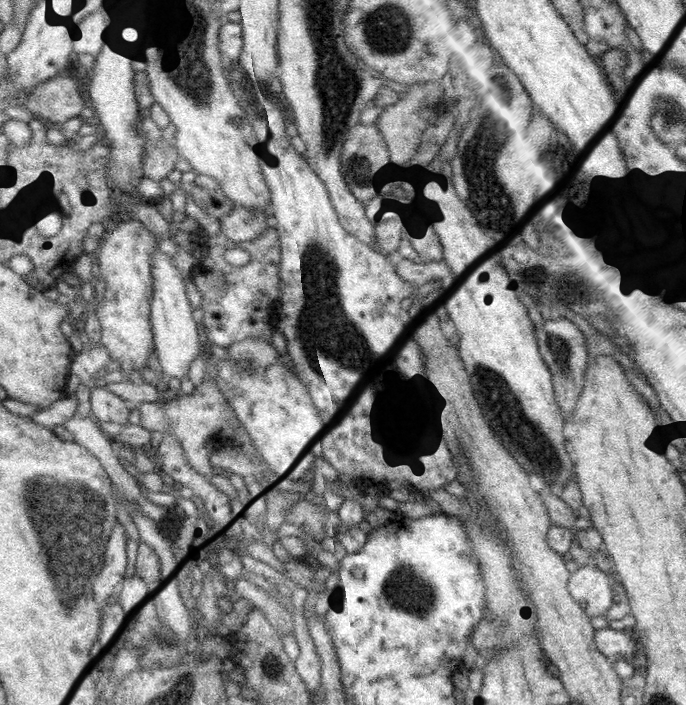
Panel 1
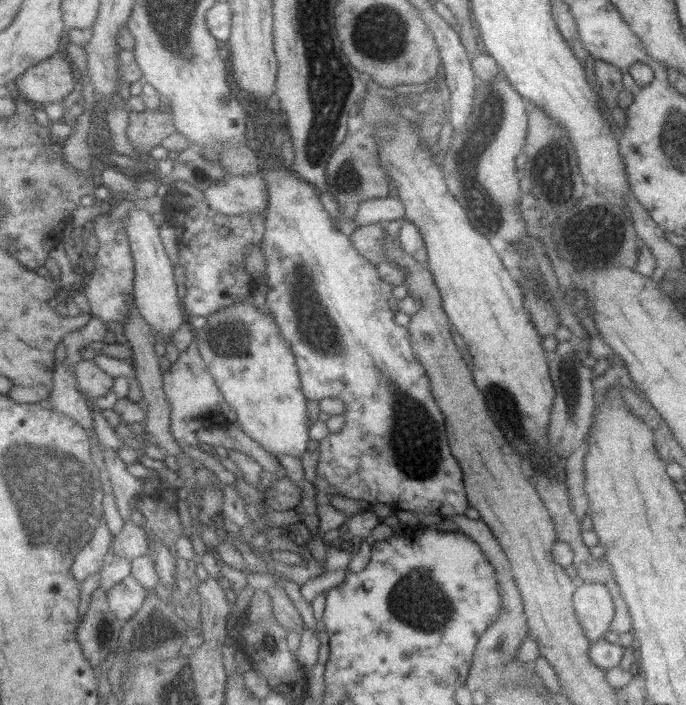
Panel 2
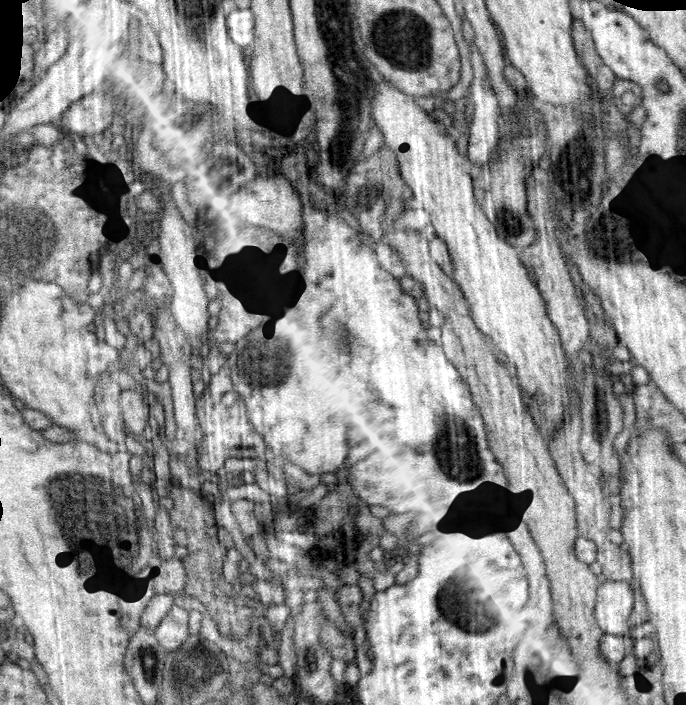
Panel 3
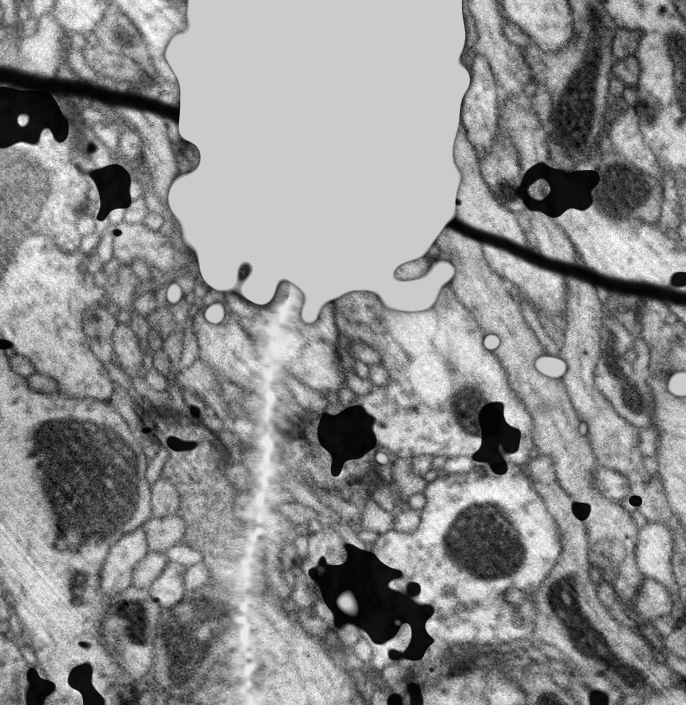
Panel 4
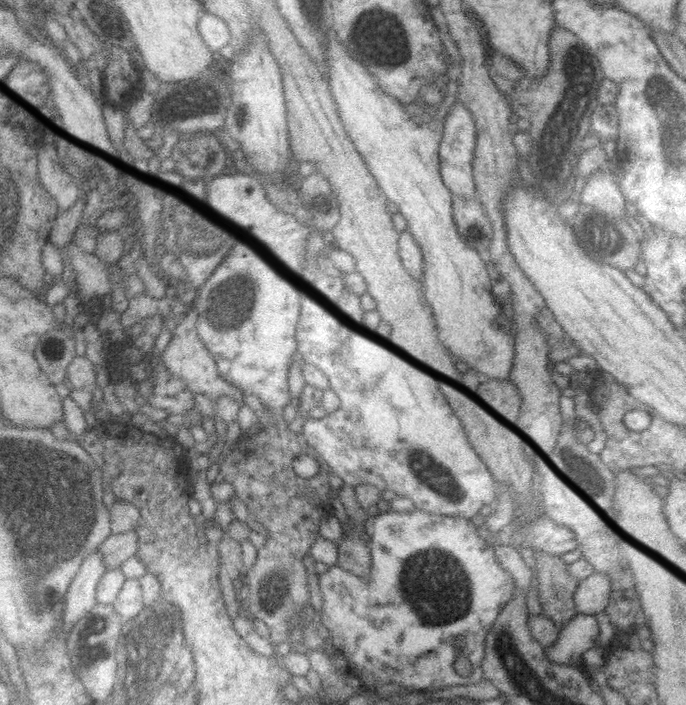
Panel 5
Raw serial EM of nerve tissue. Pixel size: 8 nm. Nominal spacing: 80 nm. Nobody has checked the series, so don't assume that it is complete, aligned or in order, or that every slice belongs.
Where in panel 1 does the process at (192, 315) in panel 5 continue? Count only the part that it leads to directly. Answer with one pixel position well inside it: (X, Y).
(204, 420)

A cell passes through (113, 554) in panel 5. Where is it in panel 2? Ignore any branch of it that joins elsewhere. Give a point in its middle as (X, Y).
(132, 542)

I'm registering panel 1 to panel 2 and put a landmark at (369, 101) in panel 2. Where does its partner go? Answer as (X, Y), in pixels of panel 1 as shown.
(378, 99)

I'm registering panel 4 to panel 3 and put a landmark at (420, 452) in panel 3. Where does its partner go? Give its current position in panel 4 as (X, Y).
(433, 406)

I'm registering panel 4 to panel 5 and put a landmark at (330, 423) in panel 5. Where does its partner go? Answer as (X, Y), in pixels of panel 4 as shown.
(380, 397)

